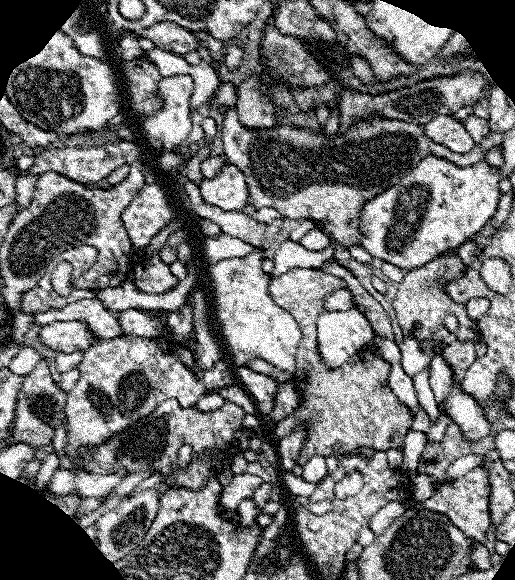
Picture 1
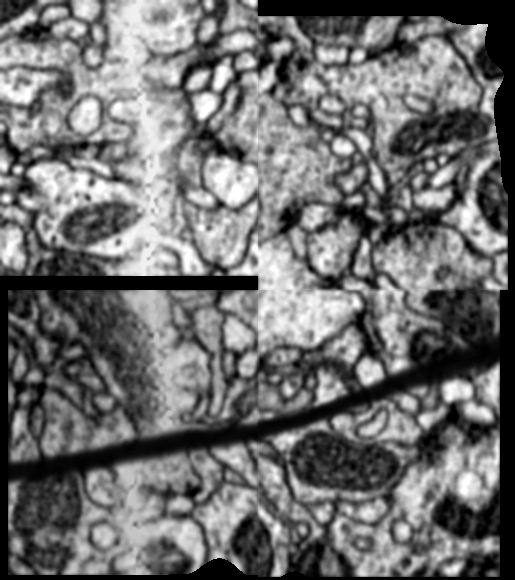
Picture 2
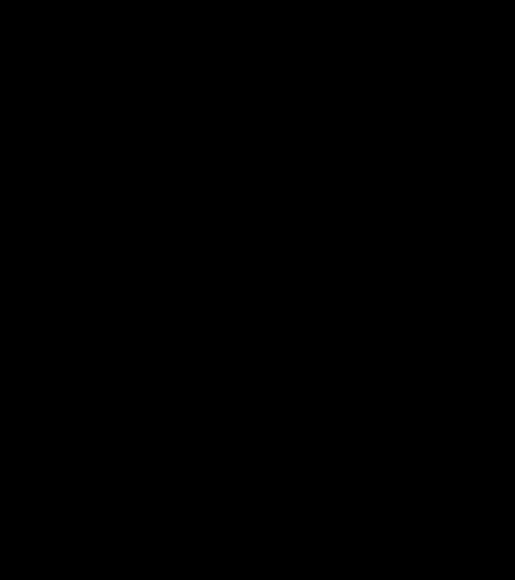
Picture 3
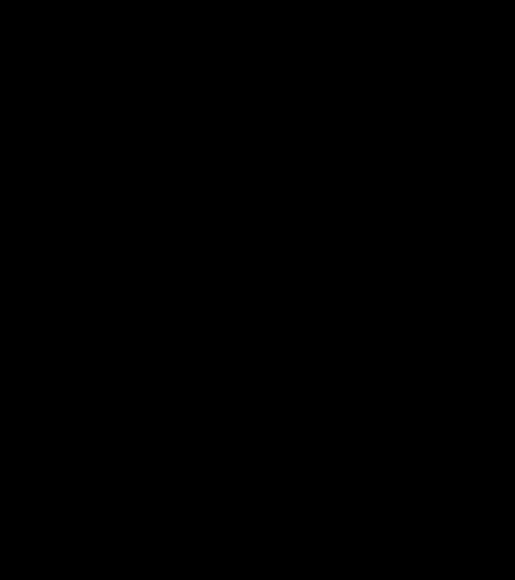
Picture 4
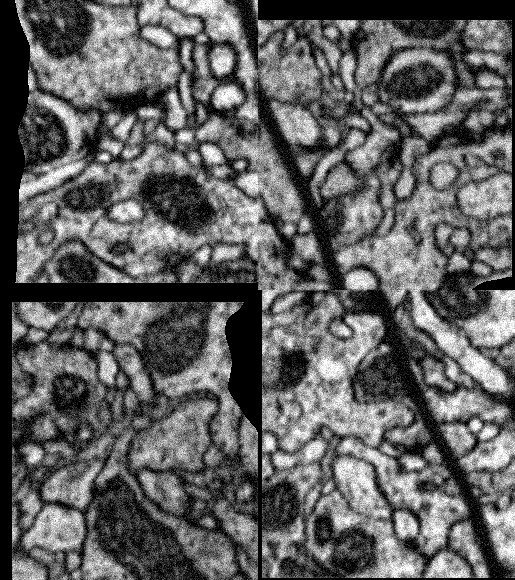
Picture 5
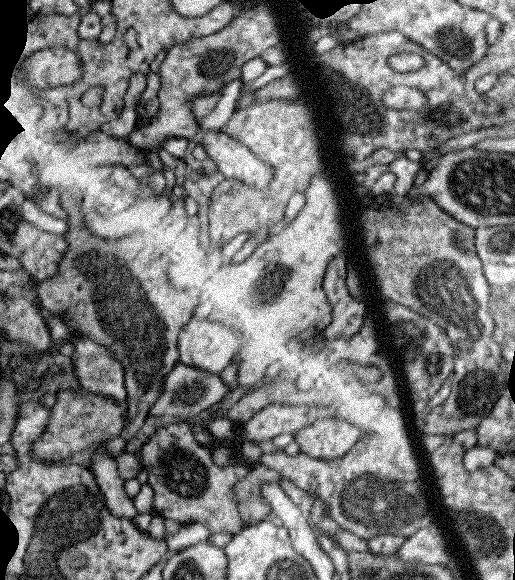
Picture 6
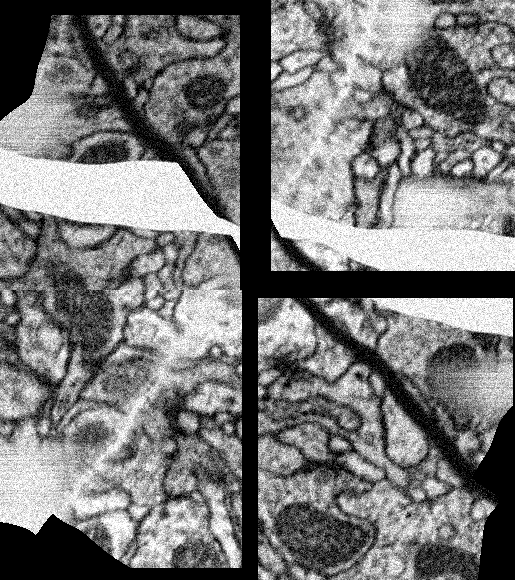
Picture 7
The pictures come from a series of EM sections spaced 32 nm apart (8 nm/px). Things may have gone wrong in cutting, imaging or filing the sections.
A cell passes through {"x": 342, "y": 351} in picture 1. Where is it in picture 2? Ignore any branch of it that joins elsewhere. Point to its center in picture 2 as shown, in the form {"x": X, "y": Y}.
{"x": 234, "y": 183}

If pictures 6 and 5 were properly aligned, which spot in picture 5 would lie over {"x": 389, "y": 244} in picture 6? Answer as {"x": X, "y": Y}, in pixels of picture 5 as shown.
{"x": 115, "y": 63}

